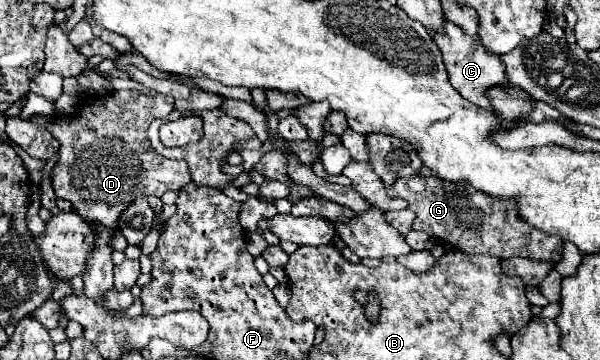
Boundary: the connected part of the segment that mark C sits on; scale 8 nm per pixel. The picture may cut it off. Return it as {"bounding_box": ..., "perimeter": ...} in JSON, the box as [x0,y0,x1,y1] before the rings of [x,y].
{"bounding_box":[433,20,507,110],"perimeter":[[[443,20],[443,32],[433,34],[433,40],[435,40],[435,44],[439,46],[439,50],[443,54],[443,62],[445,62],[445,68],[449,72],[449,80],[451,80],[453,88],[459,90],[463,94],[463,98],[471,100],[473,104],[491,110],[491,104],[485,98],[485,92],[491,86],[507,84],[503,62],[497,56],[487,54],[477,38],[465,34],[465,30],[457,28],[457,24],[451,24],[449,20]]]}

